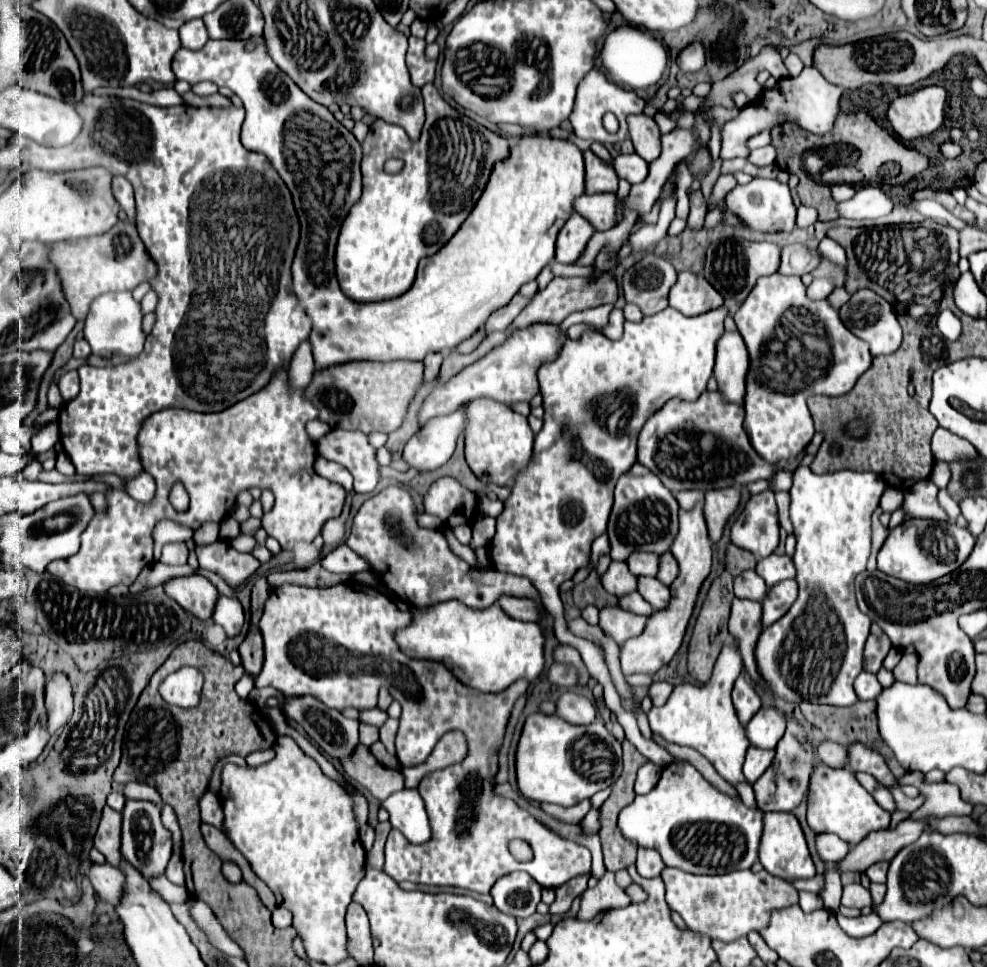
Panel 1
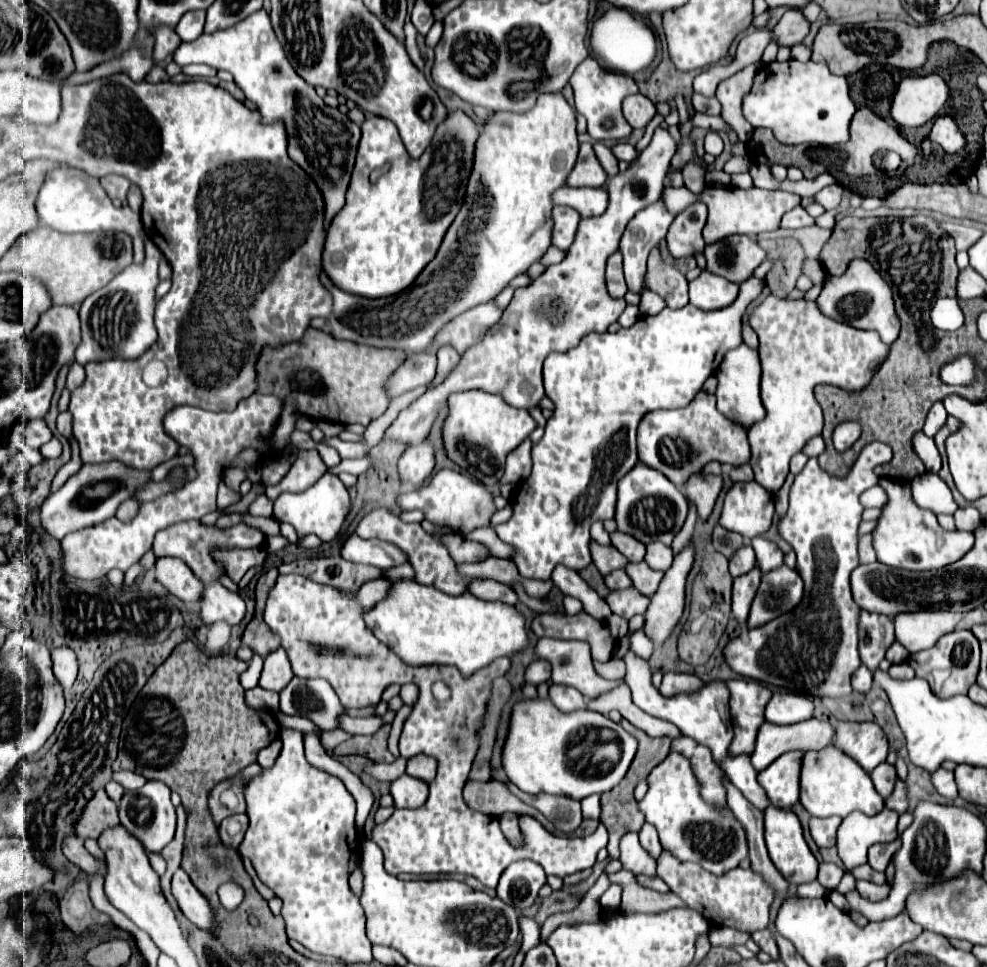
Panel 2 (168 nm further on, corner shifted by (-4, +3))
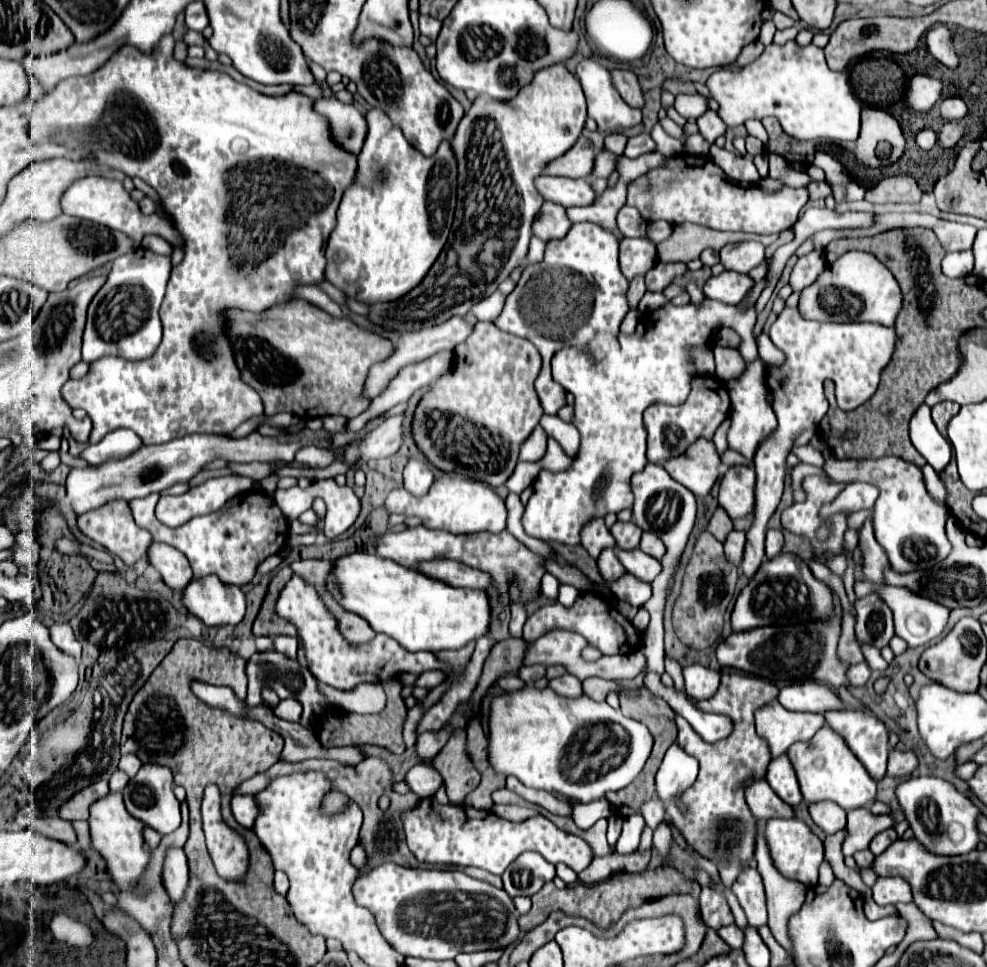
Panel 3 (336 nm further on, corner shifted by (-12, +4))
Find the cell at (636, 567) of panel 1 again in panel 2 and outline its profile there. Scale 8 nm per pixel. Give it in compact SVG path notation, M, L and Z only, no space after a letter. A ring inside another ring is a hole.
M614 531L610 533L610 539L612 539L612 545L632 563L638 563L644 559L644 545L638 541L638 539L632 539L630 535L624 535L620 531Z

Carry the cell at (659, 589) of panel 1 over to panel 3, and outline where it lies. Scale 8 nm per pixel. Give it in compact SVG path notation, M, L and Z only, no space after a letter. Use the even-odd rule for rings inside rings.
M616 550L616 556L618 556L618 560L622 562L622 566L626 568L626 572L628 574L632 574L632 576L636 576L638 580L642 580L642 582L652 582L658 574L660 574L660 570L662 570L662 564L660 562L656 562L652 556L648 556L648 554L644 554L642 550L630 550L630 552L626 552L626 550Z

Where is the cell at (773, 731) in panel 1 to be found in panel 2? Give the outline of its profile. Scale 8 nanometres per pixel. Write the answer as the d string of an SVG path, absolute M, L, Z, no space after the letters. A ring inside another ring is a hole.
M778 691L766 705L766 721L770 723L798 723L814 715L814 703L806 695Z

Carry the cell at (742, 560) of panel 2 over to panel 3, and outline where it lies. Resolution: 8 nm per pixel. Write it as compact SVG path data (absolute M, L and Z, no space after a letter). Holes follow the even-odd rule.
M734 530L732 534L728 534L728 538L726 538L726 542L724 542L726 558L728 558L732 564L740 564L742 558L744 558L744 546L746 546L746 534Z

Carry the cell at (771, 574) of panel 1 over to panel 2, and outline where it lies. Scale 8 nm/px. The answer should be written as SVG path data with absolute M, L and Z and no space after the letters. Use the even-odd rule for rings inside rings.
M756 537L756 539L752 539L750 545L756 551L758 567L762 573L768 573L768 571L772 571L784 563L784 553L776 547L776 543L772 543L764 537Z

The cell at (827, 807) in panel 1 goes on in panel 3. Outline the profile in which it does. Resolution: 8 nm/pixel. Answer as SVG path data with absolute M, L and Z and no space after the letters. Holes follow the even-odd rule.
M824 726L824 730L818 730L812 742L798 742L792 746L792 750L788 750L788 756L798 774L802 796L808 804L830 800L844 810L854 810L864 808L876 800L876 780L870 778L852 750L848 750L842 736L832 732L828 726Z

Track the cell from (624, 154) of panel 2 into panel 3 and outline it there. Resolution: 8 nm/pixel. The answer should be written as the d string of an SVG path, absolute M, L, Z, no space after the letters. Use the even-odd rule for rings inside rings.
M610 134L610 136L606 136L604 146L606 146L610 152L614 152L614 154L620 156L620 154L624 154L626 142L628 142L628 138L626 138L624 134Z

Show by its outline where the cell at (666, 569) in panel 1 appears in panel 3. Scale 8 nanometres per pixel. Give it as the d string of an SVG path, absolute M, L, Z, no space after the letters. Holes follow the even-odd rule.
M648 532L642 534L640 550L646 552L646 554L650 554L650 556L656 558L656 560L662 560L664 554L666 554L666 546L664 546L664 542L662 542L660 538L656 538L656 534L648 534Z

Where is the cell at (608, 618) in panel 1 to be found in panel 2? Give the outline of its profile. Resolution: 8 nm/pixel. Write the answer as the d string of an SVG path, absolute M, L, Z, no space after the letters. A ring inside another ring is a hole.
M628 587L628 591L610 591L606 603L610 605L612 613L630 619L636 613L646 613L650 599L646 595L640 595L640 591L634 587Z

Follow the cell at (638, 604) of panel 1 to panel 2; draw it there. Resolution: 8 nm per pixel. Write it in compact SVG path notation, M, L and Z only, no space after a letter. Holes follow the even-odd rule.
M612 571L612 575L604 577L604 583L606 583L608 589L626 589L626 587L632 585L626 571Z

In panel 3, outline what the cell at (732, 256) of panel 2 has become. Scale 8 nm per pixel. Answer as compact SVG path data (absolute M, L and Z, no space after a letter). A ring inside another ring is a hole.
M760 242L728 244L720 250L720 262L726 270L748 274L752 268L764 262L764 246Z

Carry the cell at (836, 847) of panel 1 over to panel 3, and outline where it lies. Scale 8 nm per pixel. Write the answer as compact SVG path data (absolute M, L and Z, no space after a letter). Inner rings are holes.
M820 802L820 806L810 806L808 810L814 824L822 828L826 836L846 828L846 810L840 810L834 802Z

